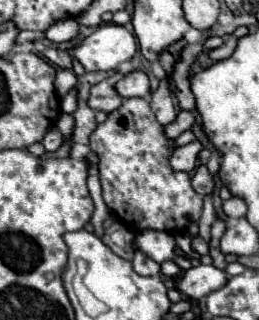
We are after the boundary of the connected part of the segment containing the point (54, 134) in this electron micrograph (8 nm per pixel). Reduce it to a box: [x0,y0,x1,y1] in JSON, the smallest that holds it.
[42,127,64,151]

